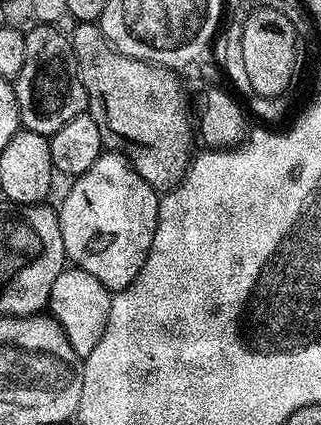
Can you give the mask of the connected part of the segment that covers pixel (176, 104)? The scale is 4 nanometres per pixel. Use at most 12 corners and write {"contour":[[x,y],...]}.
{"contour":[[70,31],[86,113],[156,192],[193,161],[170,66]]}

